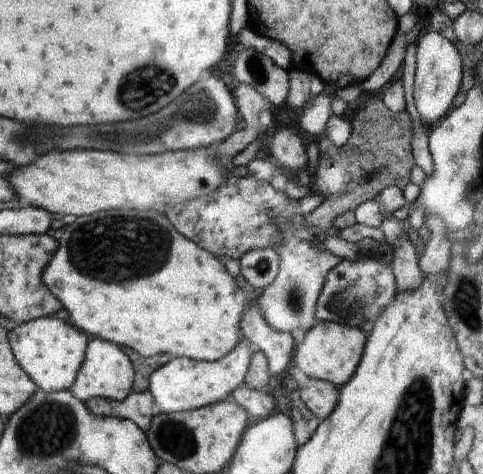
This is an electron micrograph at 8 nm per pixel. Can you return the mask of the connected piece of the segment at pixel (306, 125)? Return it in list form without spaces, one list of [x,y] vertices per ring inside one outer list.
[[[327,86],[319,96],[314,96],[303,107],[300,127],[316,140],[324,136],[325,125],[329,122],[329,117],[334,115],[330,110],[331,101],[335,97],[334,92],[335,89],[332,86]]]

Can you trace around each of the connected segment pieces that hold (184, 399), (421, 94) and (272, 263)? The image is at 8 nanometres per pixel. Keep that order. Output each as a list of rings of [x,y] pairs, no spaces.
[[[243,340],[217,362],[189,360],[187,357],[175,357],[149,377],[149,392],[153,397],[157,413],[171,414],[179,411],[192,411],[222,403],[230,399],[232,392],[245,382],[245,375],[253,358]]]
[[[438,32],[423,33],[419,37],[418,43],[413,96],[422,124],[430,129],[447,116],[453,99],[458,94],[460,84],[463,81],[462,64],[461,57],[454,44]]]
[[[253,249],[240,258],[241,275],[252,289],[262,292],[275,279],[279,257],[273,249]]]

